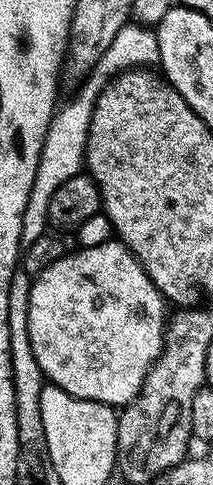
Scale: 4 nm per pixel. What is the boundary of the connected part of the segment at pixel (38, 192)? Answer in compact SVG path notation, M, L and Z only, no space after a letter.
M128 22L112 38L112 44L96 66L81 81L78 93L59 107L54 113L52 122L44 134L44 146L40 150L40 162L36 166L36 178L32 178L32 194L28 194L28 206L24 206L24 222L20 226L20 238L23 245L34 244L50 224L48 218L48 202L52 202L52 194L68 182L68 178L79 175L83 171L86 162L86 143L88 142L88 130L92 122L92 110L96 106L96 98L102 89L122 72L129 68L139 66L154 66L158 64L158 38L155 29L150 26L143 26L137 22Z

